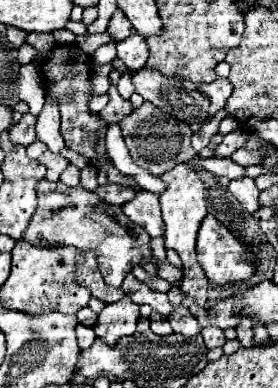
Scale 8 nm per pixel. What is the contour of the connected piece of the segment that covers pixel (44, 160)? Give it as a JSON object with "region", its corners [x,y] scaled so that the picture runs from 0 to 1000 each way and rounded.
{"region":[[[158,389],[137,410],[151,425],[165,425],[165,466],[209,466],[216,446],[252,425],[216,394],[187,394],[187,389]]]}

